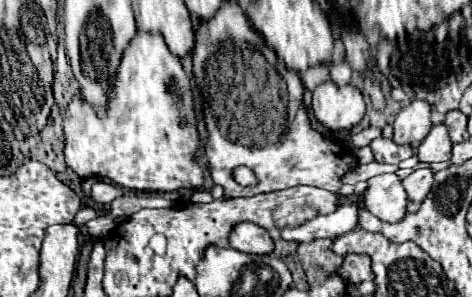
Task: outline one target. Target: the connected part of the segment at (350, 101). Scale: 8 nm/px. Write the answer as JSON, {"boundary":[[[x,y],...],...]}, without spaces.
{"boundary":[[[324,81],[312,93],[312,111],[322,125],[340,131],[360,123],[366,113],[366,103],[360,89],[352,83],[336,85],[334,81]]]}

